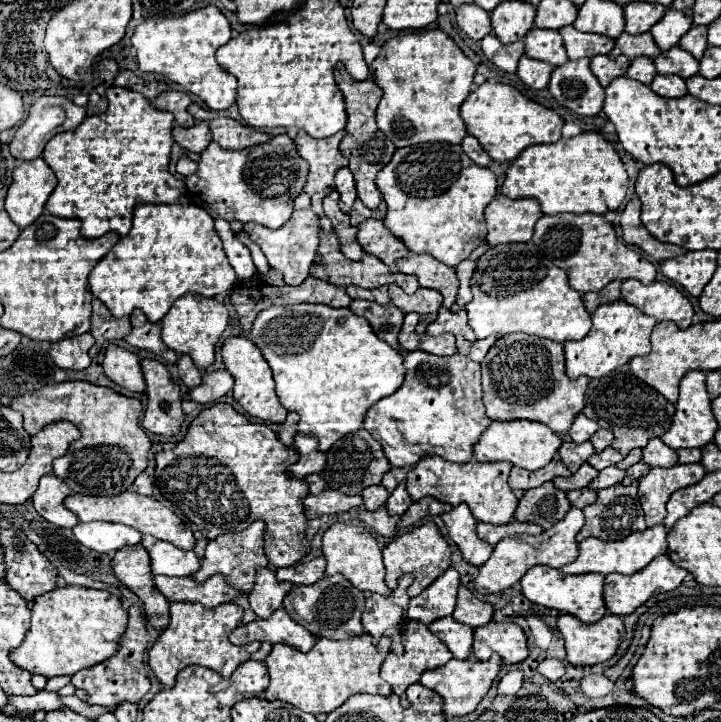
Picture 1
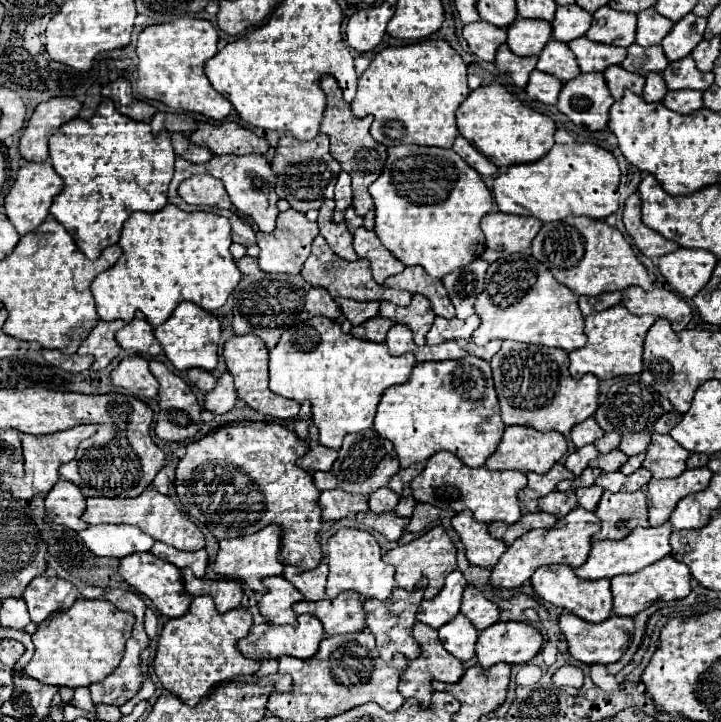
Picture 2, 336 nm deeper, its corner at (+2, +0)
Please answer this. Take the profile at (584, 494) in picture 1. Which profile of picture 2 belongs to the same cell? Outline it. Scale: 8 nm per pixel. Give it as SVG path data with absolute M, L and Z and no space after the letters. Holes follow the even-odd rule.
M588 486L588 488L576 488L576 496L578 496L578 506L582 506L582 508L586 508L586 510L594 510L596 508L596 504L598 504L598 500L600 500L600 496L602 496L602 488L600 486Z

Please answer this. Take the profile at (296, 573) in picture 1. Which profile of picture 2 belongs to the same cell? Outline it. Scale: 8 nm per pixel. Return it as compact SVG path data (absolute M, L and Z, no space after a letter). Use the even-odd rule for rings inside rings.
M320 562L320 566L312 568L312 570L300 570L296 566L284 566L284 574L282 574L288 582L292 582L306 600L322 600L326 598L324 594L324 586L326 586L326 576L328 576L328 566L324 562Z

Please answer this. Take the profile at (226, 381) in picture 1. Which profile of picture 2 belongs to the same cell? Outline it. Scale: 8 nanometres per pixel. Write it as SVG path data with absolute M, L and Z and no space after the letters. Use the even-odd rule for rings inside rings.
M224 372L224 374L218 378L216 388L206 394L204 408L210 410L212 414L226 414L228 410L234 408L236 398L238 398L238 396L236 396L236 388L234 388L232 374L230 374L230 372Z

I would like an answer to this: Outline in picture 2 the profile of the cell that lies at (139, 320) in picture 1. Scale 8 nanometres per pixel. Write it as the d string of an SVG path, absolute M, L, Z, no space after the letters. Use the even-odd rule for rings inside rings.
M138 312L132 322L128 322L122 330L118 330L116 340L122 348L134 350L140 354L162 354L160 342L154 338L154 328L148 324L148 320Z

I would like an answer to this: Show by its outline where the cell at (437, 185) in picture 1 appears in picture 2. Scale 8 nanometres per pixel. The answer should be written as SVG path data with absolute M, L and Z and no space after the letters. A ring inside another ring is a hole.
M408 144L408 146L390 146L388 148L388 160L386 160L386 166L382 170L382 174L378 176L376 182L370 184L370 194L372 194L372 200L374 200L374 212L376 212L376 228L374 232L378 234L380 242L400 260L404 262L406 266L416 266L420 264L432 278L442 278L466 264L470 264L474 258L478 258L482 252L484 252L484 234L482 234L482 228L480 228L480 220L484 214L488 214L492 210L492 192L488 190L488 186L484 184L484 178L474 170L470 168L454 150L446 150L446 148L434 148L434 146L416 146L416 144Z

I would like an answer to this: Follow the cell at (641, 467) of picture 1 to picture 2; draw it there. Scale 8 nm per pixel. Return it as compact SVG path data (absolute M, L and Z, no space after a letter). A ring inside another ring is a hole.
M638 468L634 474L628 476L628 480L624 484L624 490L626 492L634 492L638 488L644 488L650 482L650 478L652 478L652 474L646 468Z

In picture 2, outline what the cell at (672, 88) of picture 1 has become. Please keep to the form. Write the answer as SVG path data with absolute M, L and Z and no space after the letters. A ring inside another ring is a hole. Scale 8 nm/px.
M670 90L662 102L666 108L670 108L678 114L688 114L688 112L702 108L702 92L698 92L698 90Z

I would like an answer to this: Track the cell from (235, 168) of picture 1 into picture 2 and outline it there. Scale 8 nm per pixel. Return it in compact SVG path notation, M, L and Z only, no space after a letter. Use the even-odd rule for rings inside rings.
M228 154L228 156L212 156L208 162L204 164L194 164L194 162L188 162L184 158L176 158L176 164L174 164L174 176L172 176L172 182L170 182L170 190L168 190L168 202L170 204L176 204L176 198L178 198L178 186L182 180L194 176L194 174L210 174L214 178L220 178L226 186L226 192L232 200L232 204L248 214L262 232L272 232L274 226L276 226L276 218L278 218L278 208L276 208L276 202L278 202L278 194L274 190L274 184L276 184L276 174L272 172L270 168L270 162L266 160L264 154L248 154L248 156L234 156L234 154Z

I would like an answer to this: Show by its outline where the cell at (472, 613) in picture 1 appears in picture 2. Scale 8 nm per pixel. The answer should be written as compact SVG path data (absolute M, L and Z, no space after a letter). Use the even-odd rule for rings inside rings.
M466 586L460 612L474 624L476 630L484 630L498 622L498 606L486 600L474 586Z

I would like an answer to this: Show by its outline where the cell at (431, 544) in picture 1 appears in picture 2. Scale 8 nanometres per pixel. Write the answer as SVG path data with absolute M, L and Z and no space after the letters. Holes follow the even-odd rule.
M434 526L424 536L408 542L408 544L396 546L394 550L388 550L382 558L384 558L386 564L392 564L396 568L394 580L404 590L412 590L418 584L420 578L428 578L428 586L424 590L424 598L434 598L444 586L444 578L452 570L456 570L456 548L454 548L452 540L448 538L448 534L444 532L442 526Z

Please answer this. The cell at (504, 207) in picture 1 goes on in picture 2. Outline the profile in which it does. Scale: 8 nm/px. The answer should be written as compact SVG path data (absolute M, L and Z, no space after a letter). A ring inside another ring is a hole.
M490 212L482 218L486 246L502 252L524 252L530 248L542 222L530 216L512 216L504 212Z

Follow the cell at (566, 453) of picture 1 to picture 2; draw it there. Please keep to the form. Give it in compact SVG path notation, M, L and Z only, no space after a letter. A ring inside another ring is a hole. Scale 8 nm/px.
M586 444L586 446L582 446L582 448L578 448L578 450L574 450L574 452L568 454L568 458L566 458L566 468L568 468L570 472L574 472L576 476L580 476L582 470L584 470L596 456L598 456L598 450L594 448L594 444Z

